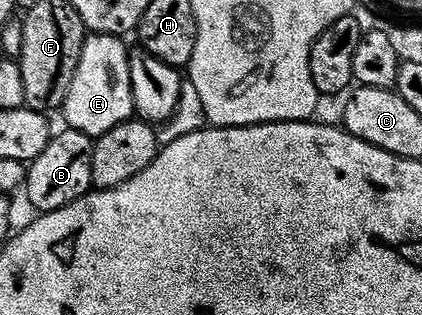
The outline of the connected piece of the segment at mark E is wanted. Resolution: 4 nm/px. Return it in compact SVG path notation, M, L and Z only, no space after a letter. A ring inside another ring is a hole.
M93 33L85 36L82 55L78 55L76 77L70 79L62 114L67 128L77 129L93 139L101 137L110 127L133 116L130 91L129 46L124 46L119 36L111 33Z

